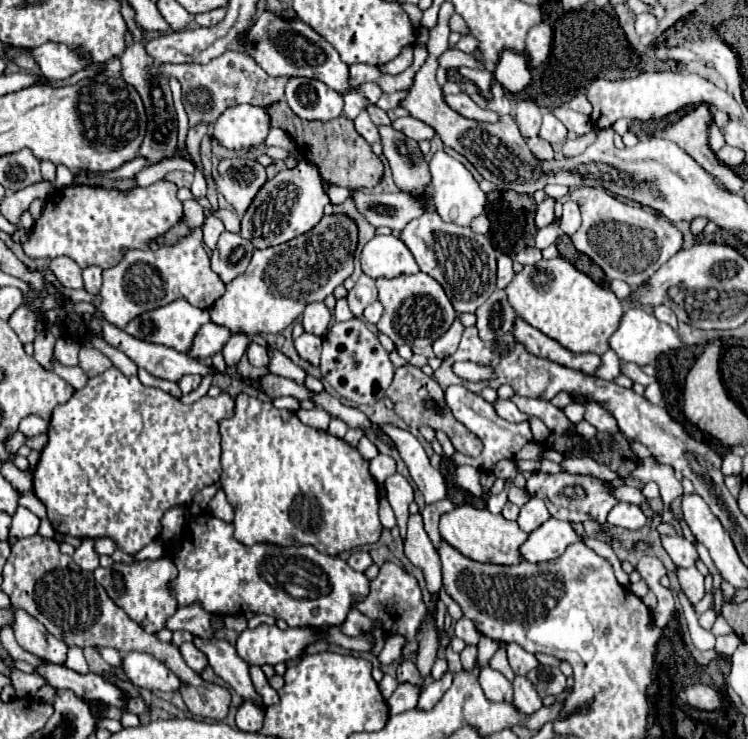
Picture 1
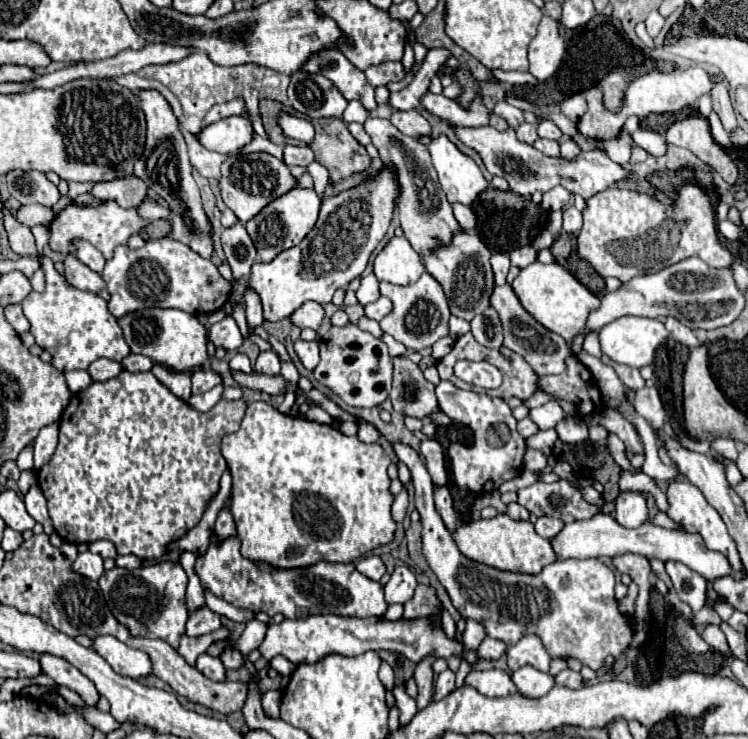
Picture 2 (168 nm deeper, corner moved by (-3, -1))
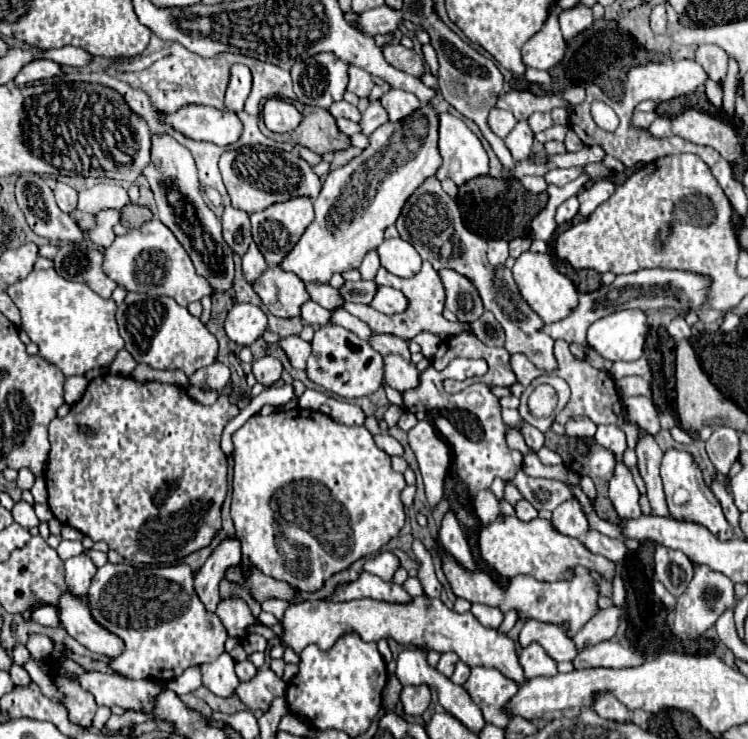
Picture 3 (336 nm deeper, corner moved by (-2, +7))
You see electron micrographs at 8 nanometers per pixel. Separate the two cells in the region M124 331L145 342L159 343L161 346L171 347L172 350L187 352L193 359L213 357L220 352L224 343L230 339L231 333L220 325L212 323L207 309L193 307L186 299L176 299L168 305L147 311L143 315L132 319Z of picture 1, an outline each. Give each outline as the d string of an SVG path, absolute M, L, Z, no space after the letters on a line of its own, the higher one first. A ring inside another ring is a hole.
M181 298L168 303L168 305L158 307L158 309L153 309L153 311L147 311L143 315L138 315L126 325L124 331L136 339L159 343L161 346L171 347L172 350L185 353L191 347L196 332L202 325L209 322L211 319L207 309L193 307L186 299Z
M206 323L200 327L196 336L188 348L187 355L193 359L202 359L213 357L215 353L220 352L224 343L230 339L231 333L216 323Z

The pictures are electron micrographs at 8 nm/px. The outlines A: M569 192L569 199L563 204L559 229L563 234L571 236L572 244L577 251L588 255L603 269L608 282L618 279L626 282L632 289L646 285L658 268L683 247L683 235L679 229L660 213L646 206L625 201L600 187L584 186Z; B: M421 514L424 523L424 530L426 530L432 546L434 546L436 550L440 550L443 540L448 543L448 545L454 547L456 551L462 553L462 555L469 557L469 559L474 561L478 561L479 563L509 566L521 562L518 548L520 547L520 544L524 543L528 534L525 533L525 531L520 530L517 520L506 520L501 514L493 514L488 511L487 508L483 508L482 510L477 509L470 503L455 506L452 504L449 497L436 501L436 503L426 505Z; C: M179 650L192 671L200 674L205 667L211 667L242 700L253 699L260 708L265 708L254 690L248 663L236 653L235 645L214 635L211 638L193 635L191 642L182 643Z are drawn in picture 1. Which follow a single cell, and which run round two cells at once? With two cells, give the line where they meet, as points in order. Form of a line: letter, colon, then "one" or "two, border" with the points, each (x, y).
A: two, border (569, 199), (576, 204), (580, 212), (579, 227), (571, 236)
B: two, border (455, 507), (444, 512), (439, 517), (438, 532), (442, 539)
C: two, border (191, 642), (204, 656), (208, 665)

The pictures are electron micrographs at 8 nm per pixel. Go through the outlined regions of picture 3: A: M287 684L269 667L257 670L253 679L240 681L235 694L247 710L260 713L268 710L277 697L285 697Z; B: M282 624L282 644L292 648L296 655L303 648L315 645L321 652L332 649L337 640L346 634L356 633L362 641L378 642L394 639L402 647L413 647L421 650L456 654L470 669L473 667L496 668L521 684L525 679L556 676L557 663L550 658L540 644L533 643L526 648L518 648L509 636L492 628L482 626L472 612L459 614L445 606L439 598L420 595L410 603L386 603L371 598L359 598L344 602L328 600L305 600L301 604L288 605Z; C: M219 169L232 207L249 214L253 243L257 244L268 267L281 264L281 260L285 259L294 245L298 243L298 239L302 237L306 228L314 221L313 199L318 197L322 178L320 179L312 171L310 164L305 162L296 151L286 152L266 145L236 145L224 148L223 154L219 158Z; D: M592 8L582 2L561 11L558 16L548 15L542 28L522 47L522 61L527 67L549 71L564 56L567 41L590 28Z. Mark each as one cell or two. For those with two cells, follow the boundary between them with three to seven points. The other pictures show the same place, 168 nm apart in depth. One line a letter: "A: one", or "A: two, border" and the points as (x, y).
A: one
B: two, border (518, 648), (517, 662), (525, 678)
C: two, border (312, 199), (307, 195), (298, 195), (271, 203), (260, 211), (249, 214)
D: two, border (557, 16), (562, 37), (566, 41)

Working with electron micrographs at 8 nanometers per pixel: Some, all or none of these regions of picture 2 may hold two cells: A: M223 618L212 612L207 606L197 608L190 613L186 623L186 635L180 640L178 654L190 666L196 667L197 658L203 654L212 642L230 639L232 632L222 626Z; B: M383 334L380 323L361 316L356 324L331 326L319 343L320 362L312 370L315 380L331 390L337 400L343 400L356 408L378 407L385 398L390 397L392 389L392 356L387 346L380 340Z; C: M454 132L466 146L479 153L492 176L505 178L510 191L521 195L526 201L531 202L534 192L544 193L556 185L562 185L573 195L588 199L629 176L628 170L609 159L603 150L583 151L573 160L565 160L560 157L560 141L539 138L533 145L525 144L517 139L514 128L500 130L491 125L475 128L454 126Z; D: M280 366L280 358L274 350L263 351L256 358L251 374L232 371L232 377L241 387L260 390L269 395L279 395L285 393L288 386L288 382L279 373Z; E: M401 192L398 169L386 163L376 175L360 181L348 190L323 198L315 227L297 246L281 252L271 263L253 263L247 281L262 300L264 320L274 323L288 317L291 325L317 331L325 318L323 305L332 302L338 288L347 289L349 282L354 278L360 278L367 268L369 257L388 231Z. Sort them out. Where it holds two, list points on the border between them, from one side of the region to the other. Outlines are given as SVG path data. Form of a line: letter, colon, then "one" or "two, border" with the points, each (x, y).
A: two, border (221, 624), (215, 631), (194, 636), (185, 635)
B: two, border (355, 325), (367, 331), (379, 338)
C: two, border (532, 145), (547, 155), (559, 157)
D: two, border (253, 371), (265, 375), (279, 375)
E: two, border (322, 305), (313, 300), (305, 301), (288, 317)

